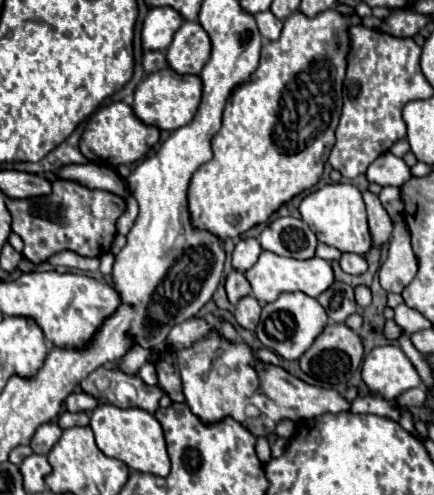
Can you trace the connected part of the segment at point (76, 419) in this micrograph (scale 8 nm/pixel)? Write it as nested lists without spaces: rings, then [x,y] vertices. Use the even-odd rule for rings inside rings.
[[[63,412],[57,420],[59,428],[61,430],[67,430],[67,428],[73,428],[73,426],[89,426],[89,416],[87,414],[73,414],[73,412]]]

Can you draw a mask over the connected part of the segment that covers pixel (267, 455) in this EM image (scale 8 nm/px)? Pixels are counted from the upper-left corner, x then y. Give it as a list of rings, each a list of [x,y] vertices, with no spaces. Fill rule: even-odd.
[[[260,437],[257,439],[255,449],[259,460],[263,464],[266,464],[271,460],[270,444],[265,437]]]

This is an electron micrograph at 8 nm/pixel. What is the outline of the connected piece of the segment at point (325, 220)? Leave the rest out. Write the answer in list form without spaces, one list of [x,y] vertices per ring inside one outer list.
[[[341,182],[327,184],[321,190],[309,194],[301,202],[299,212],[319,242],[335,246],[341,252],[353,252],[359,256],[369,254],[373,242],[371,242],[371,234],[369,234],[369,226],[367,226],[367,212],[363,206],[361,192],[355,186],[341,184]]]

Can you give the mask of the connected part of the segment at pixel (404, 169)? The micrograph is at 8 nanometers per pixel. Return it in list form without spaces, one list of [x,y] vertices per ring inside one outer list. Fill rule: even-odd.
[[[385,152],[369,166],[367,178],[369,182],[377,182],[381,186],[403,186],[411,178],[411,168],[405,164],[403,158]]]

